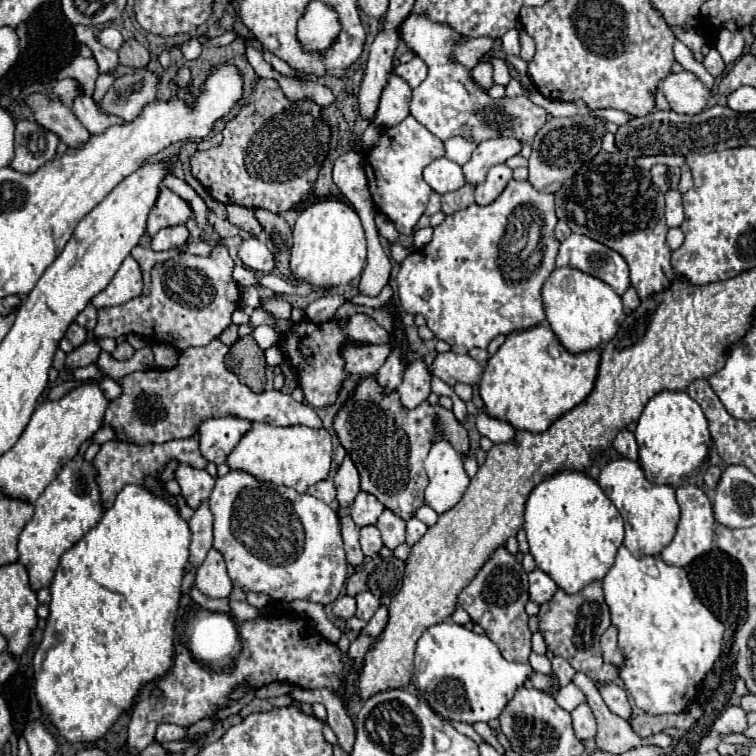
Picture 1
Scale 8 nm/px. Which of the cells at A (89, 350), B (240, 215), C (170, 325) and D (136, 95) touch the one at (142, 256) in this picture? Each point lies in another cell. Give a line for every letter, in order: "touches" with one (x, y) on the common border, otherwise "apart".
A: apart
B: apart
C: touches (161, 262)
D: apart

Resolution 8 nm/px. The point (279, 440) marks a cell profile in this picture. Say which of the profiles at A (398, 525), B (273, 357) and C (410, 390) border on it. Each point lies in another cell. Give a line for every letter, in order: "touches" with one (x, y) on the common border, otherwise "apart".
A: apart
B: apart
C: apart

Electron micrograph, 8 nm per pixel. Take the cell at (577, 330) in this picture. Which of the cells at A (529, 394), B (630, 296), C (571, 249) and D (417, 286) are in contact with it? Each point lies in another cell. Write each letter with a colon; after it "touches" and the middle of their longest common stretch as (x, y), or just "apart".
A: touches (564, 346)
B: touches (622, 305)
C: touches (593, 276)
D: touches (541, 295)

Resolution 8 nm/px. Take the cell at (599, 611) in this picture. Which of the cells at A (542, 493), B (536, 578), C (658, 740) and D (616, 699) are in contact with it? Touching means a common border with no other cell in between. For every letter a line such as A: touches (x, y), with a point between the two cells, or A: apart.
A: touches (578, 590)
B: touches (550, 598)
C: touches (589, 677)
D: touches (609, 682)

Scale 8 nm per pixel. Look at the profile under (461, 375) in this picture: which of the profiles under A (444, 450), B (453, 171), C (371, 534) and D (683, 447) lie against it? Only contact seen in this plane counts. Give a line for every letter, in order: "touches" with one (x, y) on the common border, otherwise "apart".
A: apart
B: apart
C: apart
D: apart

